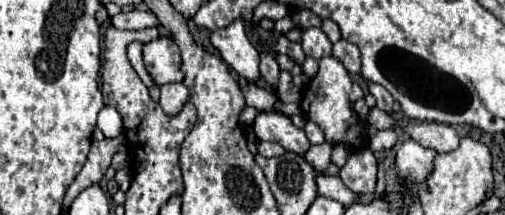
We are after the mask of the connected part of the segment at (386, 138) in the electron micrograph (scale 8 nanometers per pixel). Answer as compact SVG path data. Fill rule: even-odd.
M378 131L378 135L374 139L370 139L370 149L384 151L384 149L390 149L394 143L396 143L394 131Z

